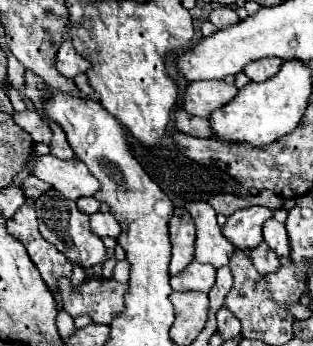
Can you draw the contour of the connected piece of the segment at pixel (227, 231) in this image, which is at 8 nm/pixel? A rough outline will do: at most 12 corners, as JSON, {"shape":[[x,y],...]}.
{"shape":[[265,206],[233,212],[223,236],[241,250],[255,248],[261,226],[273,216]]}

